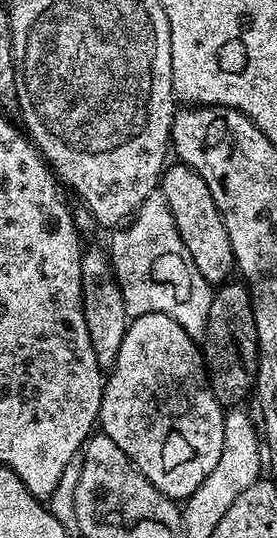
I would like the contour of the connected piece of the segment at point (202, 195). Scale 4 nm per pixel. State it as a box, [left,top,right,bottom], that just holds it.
[160,162,236,285]

